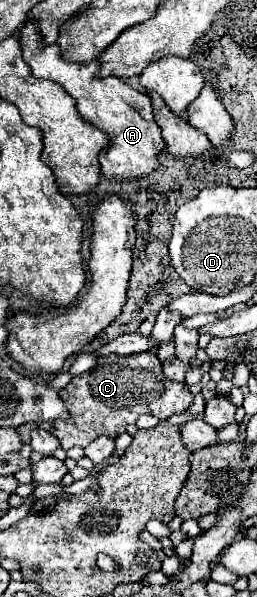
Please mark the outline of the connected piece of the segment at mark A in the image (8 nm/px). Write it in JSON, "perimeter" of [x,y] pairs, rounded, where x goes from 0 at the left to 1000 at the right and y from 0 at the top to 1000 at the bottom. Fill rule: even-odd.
{"perimeter":[[[117,34],[78,47],[78,70],[86,70],[86,94],[93,104],[117,111],[132,131],[179,131],[202,137],[226,137],[288,168],[304,178],[311,194],[327,194],[335,204],[366,208],[397,221],[420,224],[420,241],[405,255],[381,258],[397,291],[412,298],[545,298],[576,295],[607,278],[607,258],[638,248],[638,235],[623,228],[623,214],[599,204],[584,161],[521,151],[498,144],[475,131],[381,131],[389,104],[342,104],[342,107],[296,107],[257,104],[233,90],[226,74],[171,74],[171,64],[140,44],[140,34]]]}

